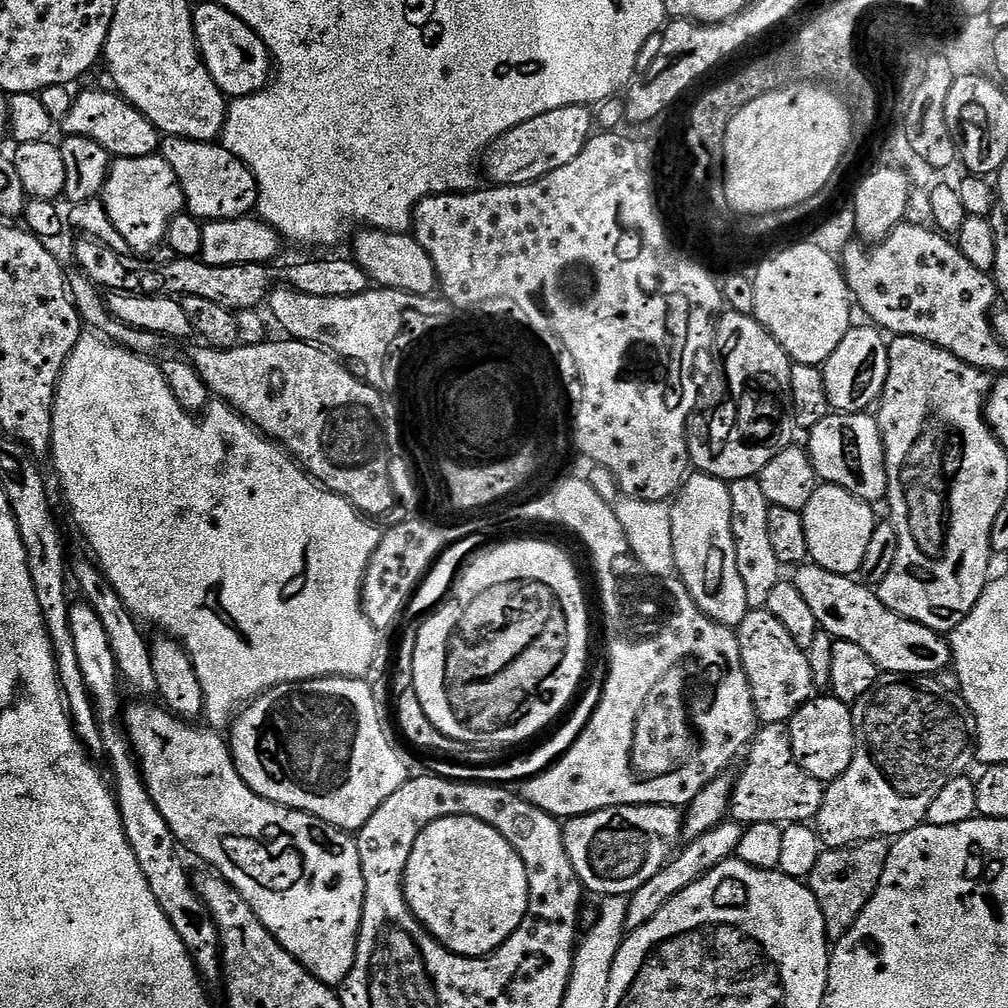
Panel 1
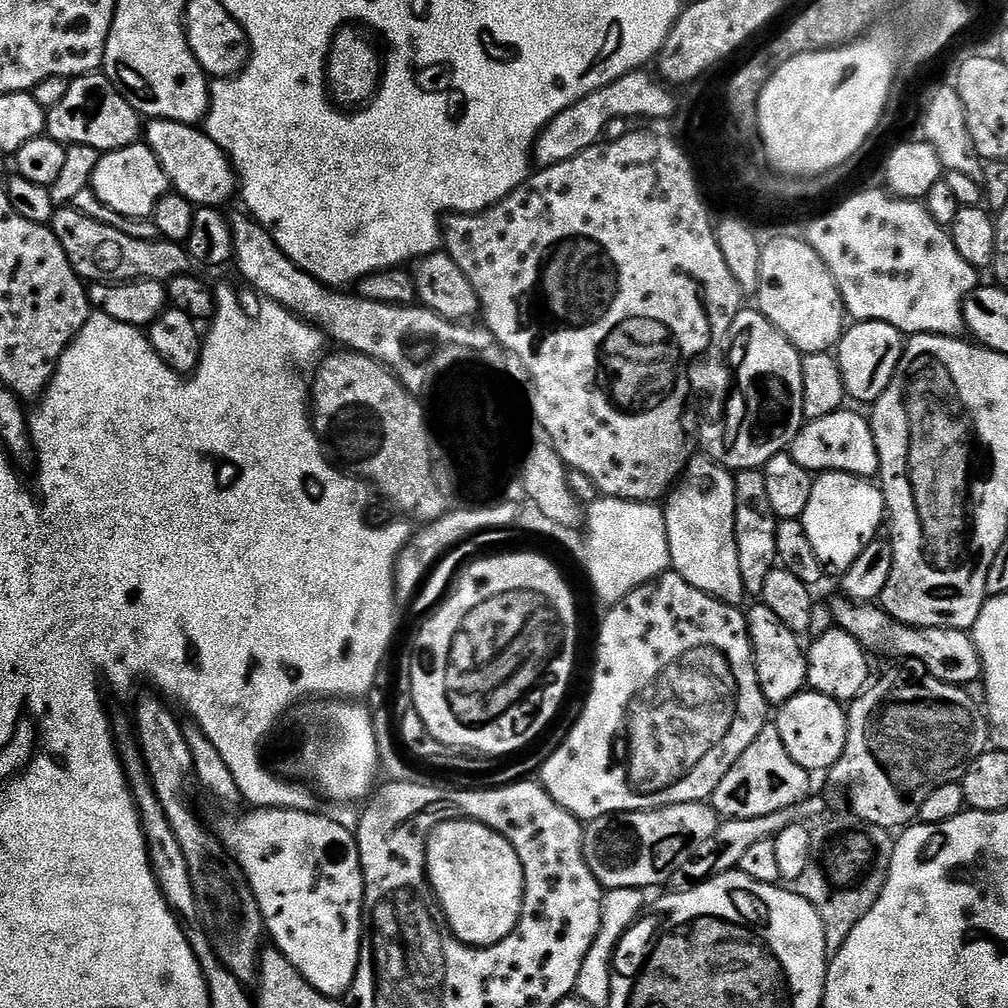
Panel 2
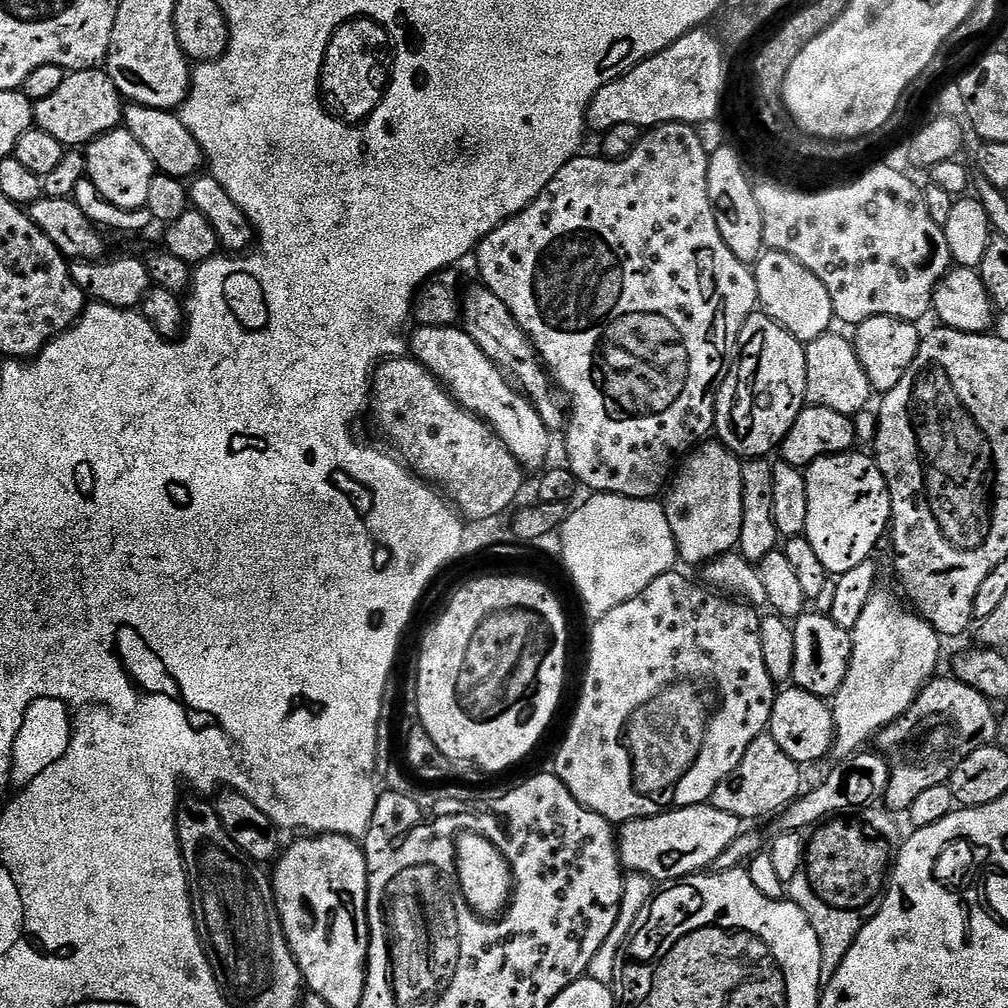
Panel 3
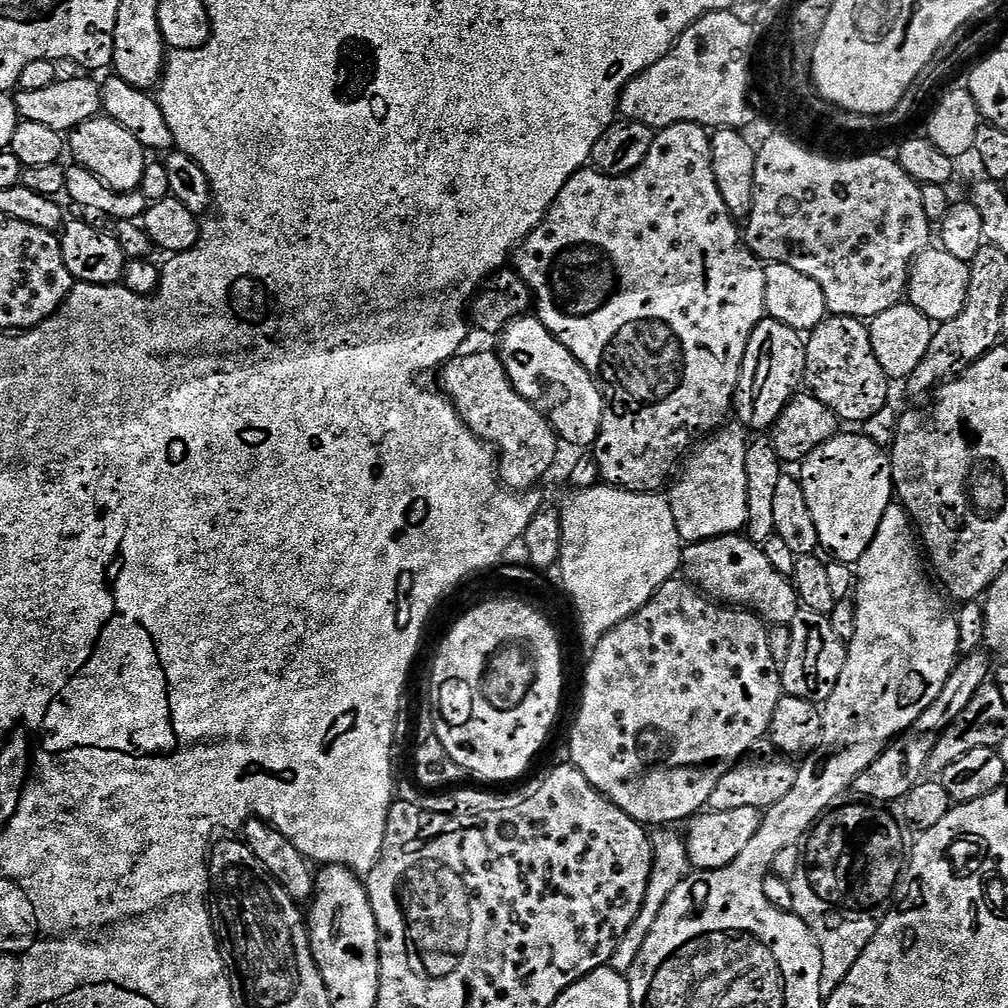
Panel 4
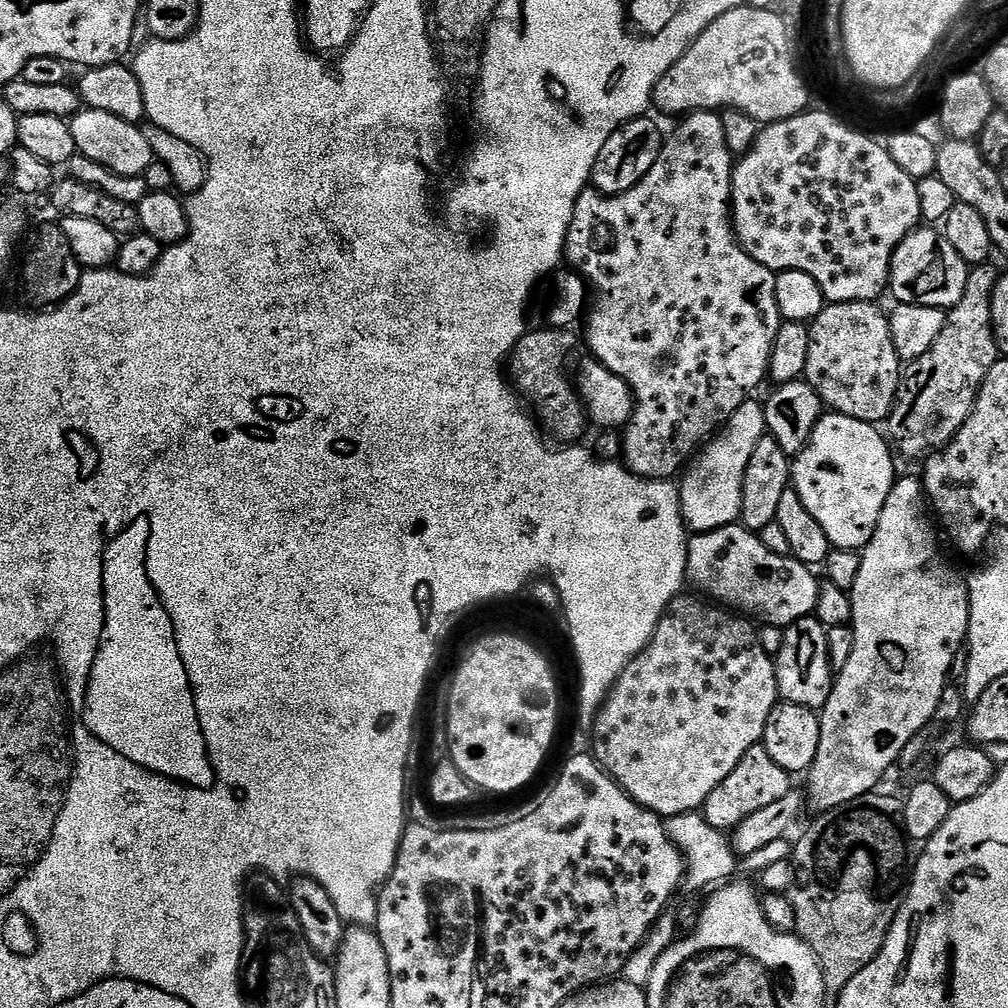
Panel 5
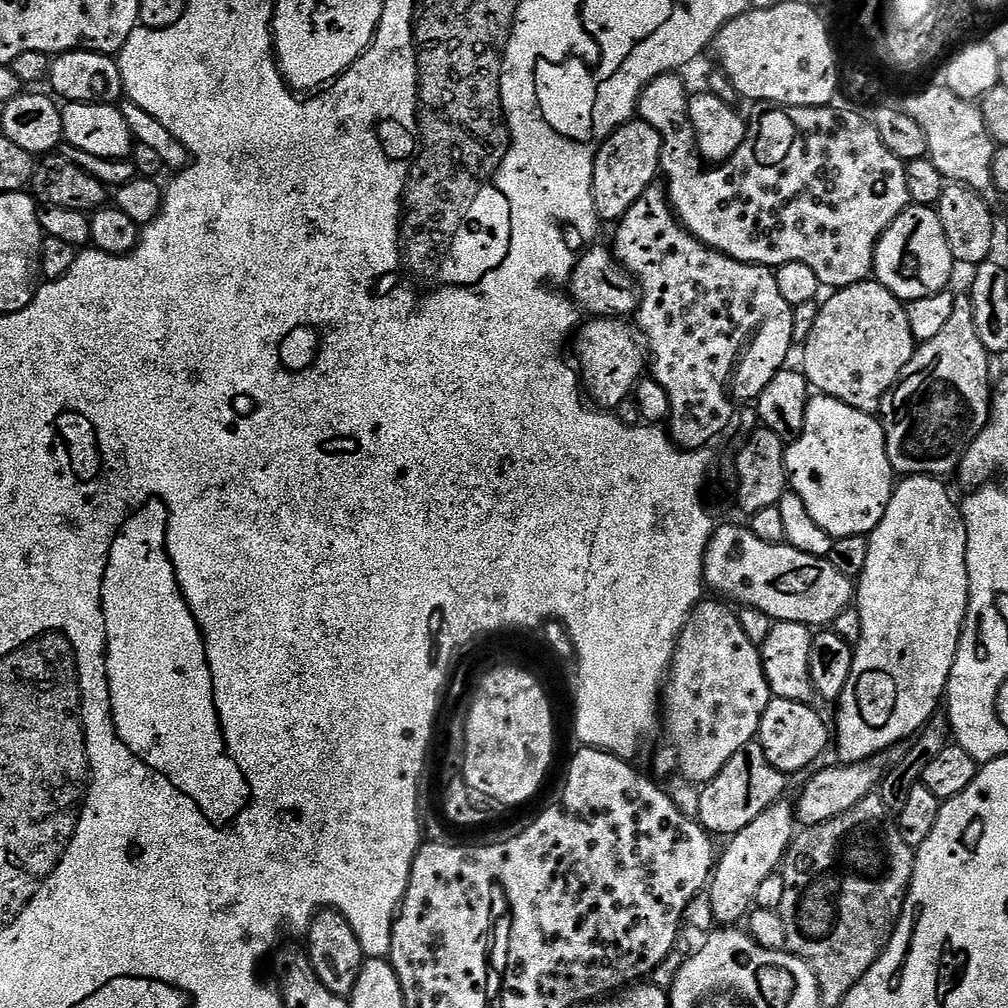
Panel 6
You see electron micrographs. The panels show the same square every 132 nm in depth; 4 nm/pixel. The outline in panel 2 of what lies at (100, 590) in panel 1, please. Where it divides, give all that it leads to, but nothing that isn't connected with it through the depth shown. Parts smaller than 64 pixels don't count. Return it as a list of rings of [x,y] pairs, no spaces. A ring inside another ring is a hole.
[[[151,695],[140,696],[136,700],[134,732],[148,768],[148,777],[152,780],[152,789],[154,794],[158,794],[158,802],[162,802],[170,830],[174,830],[174,838],[178,838],[178,846],[182,846],[182,854],[186,854],[186,866],[190,870],[190,882],[194,886],[200,920],[218,958],[226,970],[234,974],[234,978],[246,986],[251,985],[257,979],[260,953],[265,943],[263,940],[266,940],[260,907],[250,890],[248,879],[235,860],[229,857],[219,835],[213,829],[211,832],[192,809],[188,787],[194,784],[194,758],[190,754],[190,746],[186,746],[184,729],[181,721],[176,721],[175,714],[171,712],[173,709],[159,695]]]

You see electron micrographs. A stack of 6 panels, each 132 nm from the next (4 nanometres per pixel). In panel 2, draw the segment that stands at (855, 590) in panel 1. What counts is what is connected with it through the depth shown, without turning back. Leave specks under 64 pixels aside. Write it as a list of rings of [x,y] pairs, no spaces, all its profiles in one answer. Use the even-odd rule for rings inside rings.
[[[839,598],[832,604],[835,627],[850,634],[865,650],[889,652],[892,656],[922,662],[922,666],[934,678],[947,684],[969,686],[981,679],[980,659],[971,635],[953,628],[909,628],[892,619],[883,608],[872,602],[857,602]],[[873,648],[873,649],[872,649]]]

